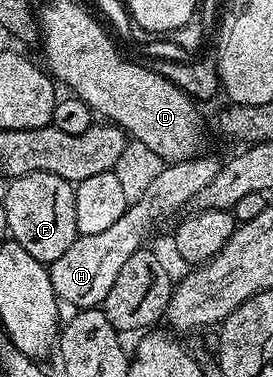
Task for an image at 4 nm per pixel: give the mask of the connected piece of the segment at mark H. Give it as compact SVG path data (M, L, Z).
M199 155L193 160L175 160L169 166L160 170L160 174L149 184L148 190L139 200L127 207L120 222L114 223L110 229L100 234L79 236L56 258L56 262L49 264L52 290L58 295L63 305L71 304L71 309L97 308L105 300L108 290L112 290L112 282L116 282L116 274L124 267L124 262L132 258L139 248L147 243L146 235L161 222L165 216L180 208L185 209L212 178L216 178L220 167L220 160L214 156Z

